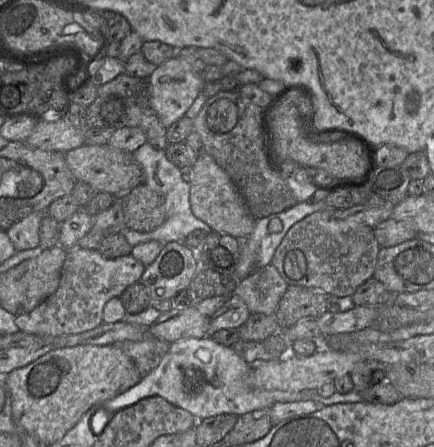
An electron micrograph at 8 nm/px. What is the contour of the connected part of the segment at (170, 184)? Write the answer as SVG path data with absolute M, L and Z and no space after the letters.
M146 142L133 152L133 156L144 171L144 183L164 199L166 220L160 227L151 232L141 233L129 229L121 232L132 247L151 240L162 243L183 242L186 236L194 230L212 232L212 229L205 222L195 217L192 213L190 207L190 183L183 181L180 168L167 159L164 150L156 149Z

